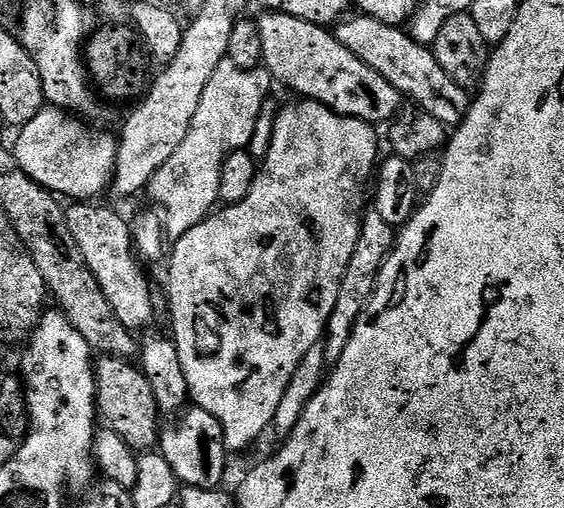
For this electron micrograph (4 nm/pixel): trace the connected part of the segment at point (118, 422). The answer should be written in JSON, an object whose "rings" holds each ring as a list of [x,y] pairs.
{"rings":[[[104,355],[95,362],[96,408],[103,424],[118,431],[133,451],[152,451],[157,448],[162,432],[162,414],[150,391],[146,375],[131,360]]]}

